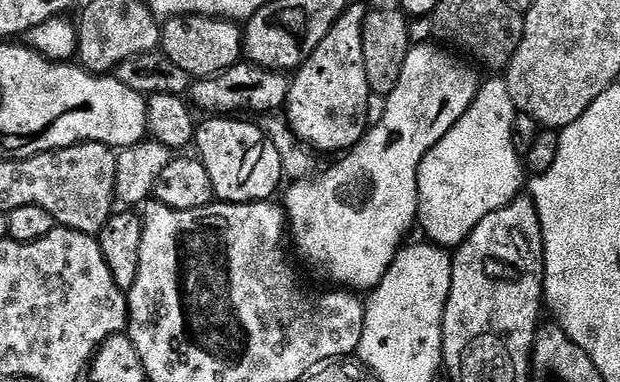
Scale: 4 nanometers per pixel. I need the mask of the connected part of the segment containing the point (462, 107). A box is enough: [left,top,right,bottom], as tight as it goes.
[283,44,479,291]

